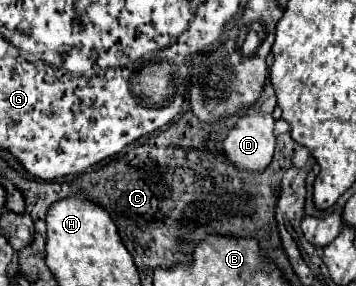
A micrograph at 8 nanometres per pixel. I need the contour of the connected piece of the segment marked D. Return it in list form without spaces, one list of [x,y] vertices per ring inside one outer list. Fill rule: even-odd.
[[[260,110],[244,114],[222,144],[226,160],[250,172],[262,172],[270,164],[276,148],[274,124],[272,114]]]

